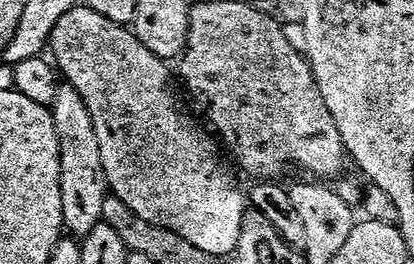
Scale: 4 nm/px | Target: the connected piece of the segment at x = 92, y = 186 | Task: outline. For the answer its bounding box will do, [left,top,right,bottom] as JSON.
[49,84,105,240]

